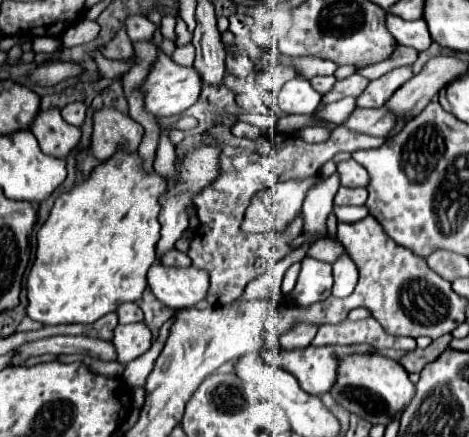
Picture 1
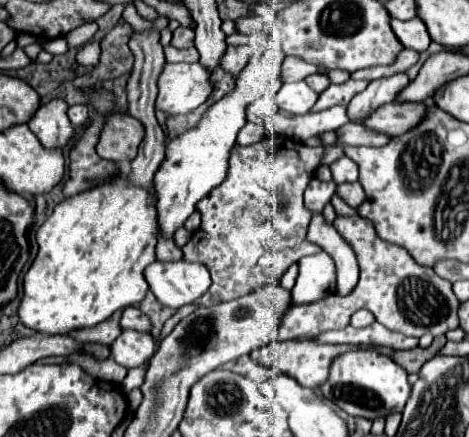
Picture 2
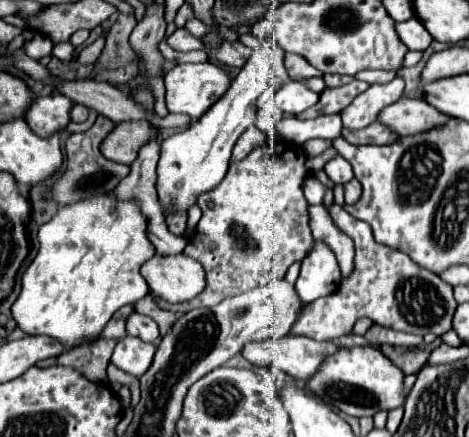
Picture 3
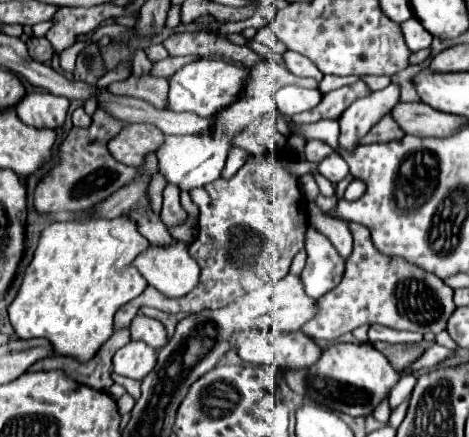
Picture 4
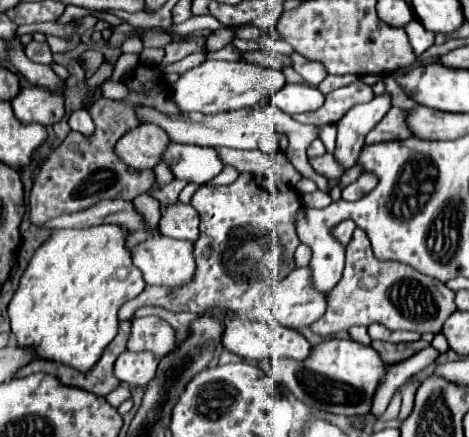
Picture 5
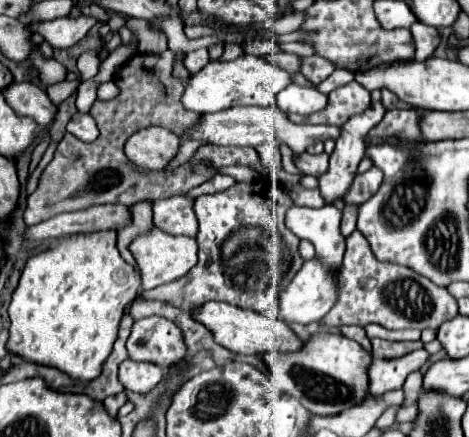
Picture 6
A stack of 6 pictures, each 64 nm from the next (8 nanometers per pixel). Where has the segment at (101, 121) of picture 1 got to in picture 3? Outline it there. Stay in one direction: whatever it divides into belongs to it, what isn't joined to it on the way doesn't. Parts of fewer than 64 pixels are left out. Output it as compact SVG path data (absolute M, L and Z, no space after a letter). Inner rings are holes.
M124 120L114 126L114 130L102 142L102 154L108 160L120 164L132 164L138 156L142 144L154 136L152 128L144 120Z

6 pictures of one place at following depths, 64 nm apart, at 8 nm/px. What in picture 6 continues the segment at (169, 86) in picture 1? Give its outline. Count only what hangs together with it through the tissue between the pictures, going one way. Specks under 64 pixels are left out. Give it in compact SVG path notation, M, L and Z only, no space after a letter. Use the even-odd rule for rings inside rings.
M244 54L242 58L236 58L232 62L210 60L202 70L190 74L182 92L182 104L184 108L198 114L218 112L232 106L276 106L278 92L284 90L288 84L290 74L274 64L268 64L260 56Z

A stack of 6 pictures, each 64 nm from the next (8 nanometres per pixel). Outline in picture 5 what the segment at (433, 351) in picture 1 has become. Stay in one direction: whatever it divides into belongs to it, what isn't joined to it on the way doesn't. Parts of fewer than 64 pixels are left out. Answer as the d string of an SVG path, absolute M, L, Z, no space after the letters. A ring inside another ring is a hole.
M374 340L374 342L372 342L372 348L378 350L378 354L382 356L382 360L384 360L386 364L398 364L398 362L404 362L404 360L408 360L410 356L414 356L418 350L426 348L426 344L424 344L424 340L410 342L410 344L390 344L390 342Z

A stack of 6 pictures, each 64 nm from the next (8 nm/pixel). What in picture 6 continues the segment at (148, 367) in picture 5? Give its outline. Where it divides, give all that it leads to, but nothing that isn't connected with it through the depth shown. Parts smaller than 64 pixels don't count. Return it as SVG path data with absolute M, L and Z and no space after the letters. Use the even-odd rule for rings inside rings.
M128 358L120 364L118 376L126 390L148 392L162 380L164 372L158 364L146 364L146 362L136 362Z

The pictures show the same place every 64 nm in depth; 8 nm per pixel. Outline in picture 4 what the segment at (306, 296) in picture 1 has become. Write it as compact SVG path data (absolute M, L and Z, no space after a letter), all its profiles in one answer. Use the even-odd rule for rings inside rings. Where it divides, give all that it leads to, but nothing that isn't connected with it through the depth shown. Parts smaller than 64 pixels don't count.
M308 224L306 232L306 252L308 260L300 274L306 296L318 300L332 288L336 288L342 280L345 270L345 260L338 254L326 236L316 232Z

